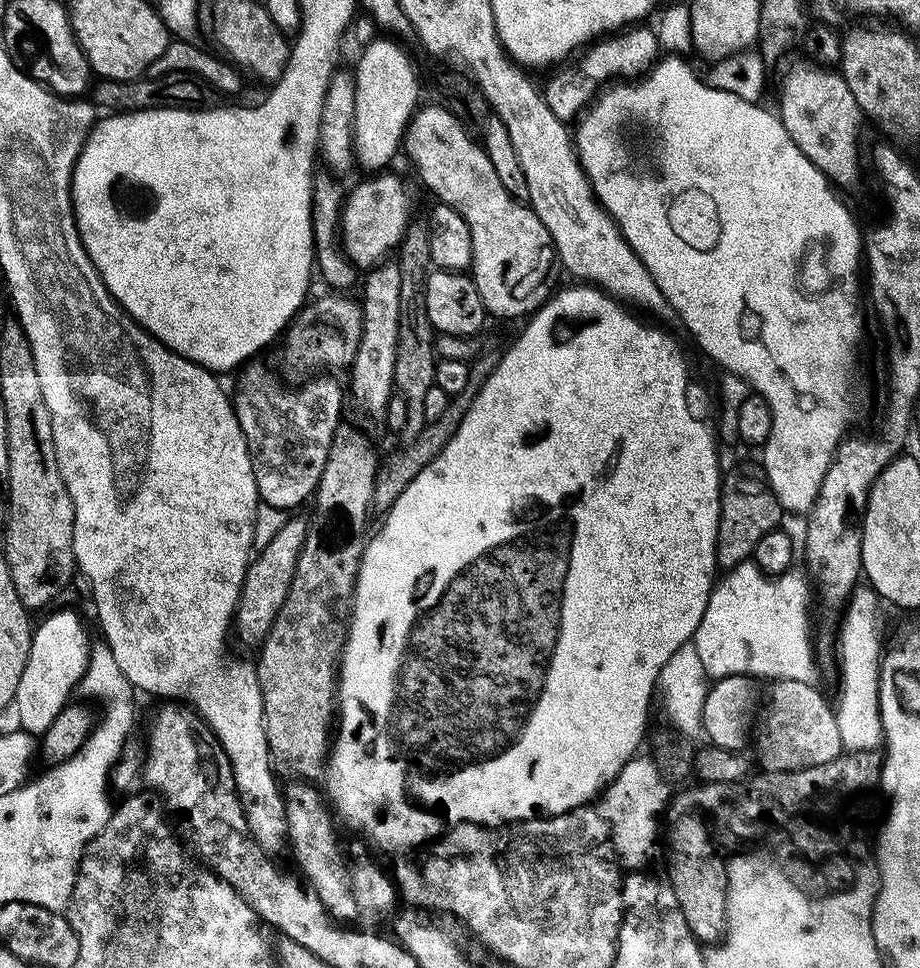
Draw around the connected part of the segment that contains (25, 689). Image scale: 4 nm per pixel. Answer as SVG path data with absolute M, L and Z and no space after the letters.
M56 612L35 625L32 634L33 650L28 656L22 682L18 682L18 694L14 713L20 719L19 727L33 734L43 734L58 718L58 714L70 704L68 695L77 687L82 675L82 656L68 648L87 649L90 644L88 632L76 612Z

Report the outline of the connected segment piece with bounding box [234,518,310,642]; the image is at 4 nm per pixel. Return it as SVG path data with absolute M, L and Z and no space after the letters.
M288 518L285 525L265 549L258 552L248 566L248 574L244 579L244 589L240 592L240 606L234 617L235 627L248 640L263 641L264 635L270 630L278 610L282 610L282 602L290 590L290 582L294 582L294 570L304 548L304 543L310 531L300 520Z

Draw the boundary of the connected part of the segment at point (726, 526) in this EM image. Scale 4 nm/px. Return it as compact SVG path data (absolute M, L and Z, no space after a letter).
M740 464L723 473L720 486L720 525L718 526L718 538L716 539L716 562L721 569L737 568L742 561L751 557L754 546L758 546L761 538L766 534L777 531L781 527L780 519L785 519L784 507L778 502L774 490L770 486L768 476L763 467L756 464Z

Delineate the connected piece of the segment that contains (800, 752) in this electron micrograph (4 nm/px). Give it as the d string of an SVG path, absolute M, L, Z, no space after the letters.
M778 680L768 692L768 701L763 701L754 725L754 744L756 740L756 756L760 759L760 768L770 772L798 772L822 766L826 762L836 760L842 754L838 724L833 709L828 708L826 701L820 697L815 683L807 680Z

